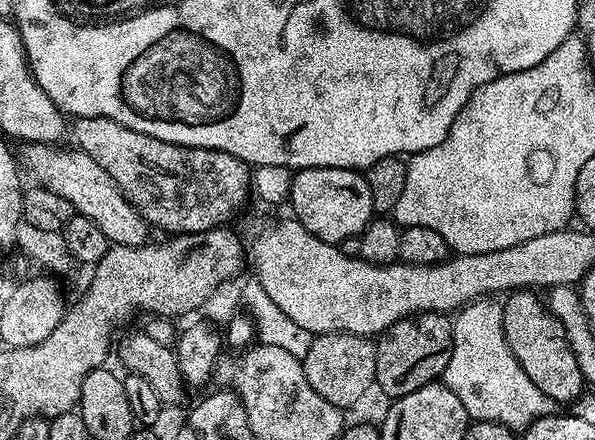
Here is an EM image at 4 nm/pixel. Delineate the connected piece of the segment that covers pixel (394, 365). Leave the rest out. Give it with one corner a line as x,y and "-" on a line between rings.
446,313
410,314
378,335
375,342
375,386
394,400
417,392
425,384
442,379
453,352
452,319

